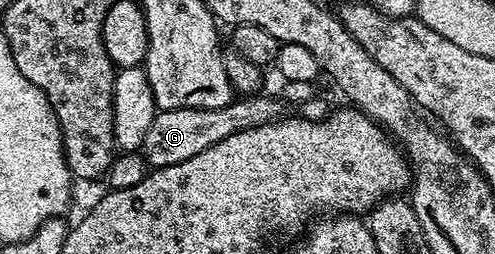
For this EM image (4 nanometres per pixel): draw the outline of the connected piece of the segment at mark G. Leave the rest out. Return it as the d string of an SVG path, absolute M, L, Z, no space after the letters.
M252 94L233 100L218 110L202 110L200 107L186 107L181 110L157 111L154 122L143 142L142 155L149 167L165 168L178 165L202 150L224 141L230 134L254 129L260 125L272 124L283 117L284 106L276 98Z

